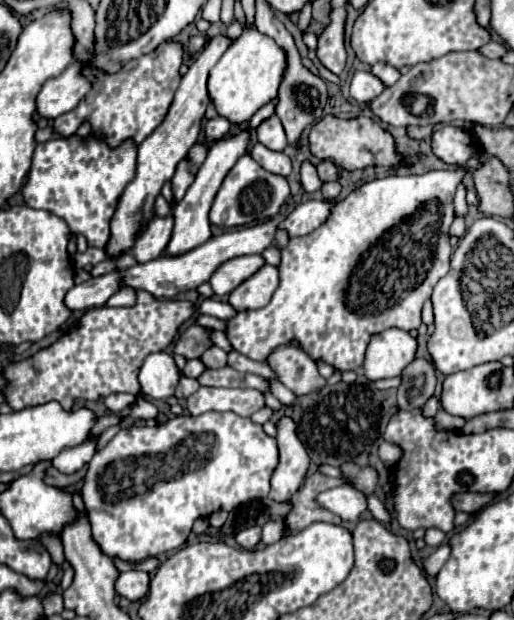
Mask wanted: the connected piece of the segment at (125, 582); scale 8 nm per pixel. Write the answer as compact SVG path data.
M123 571L115 581L115 591L129 601L141 601L149 589L149 575L145 571Z

